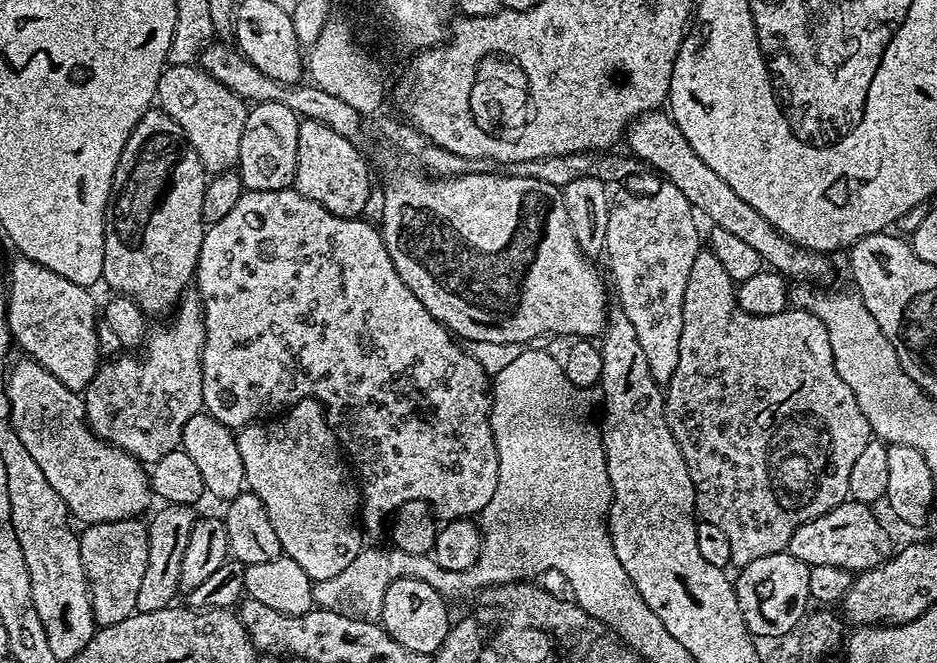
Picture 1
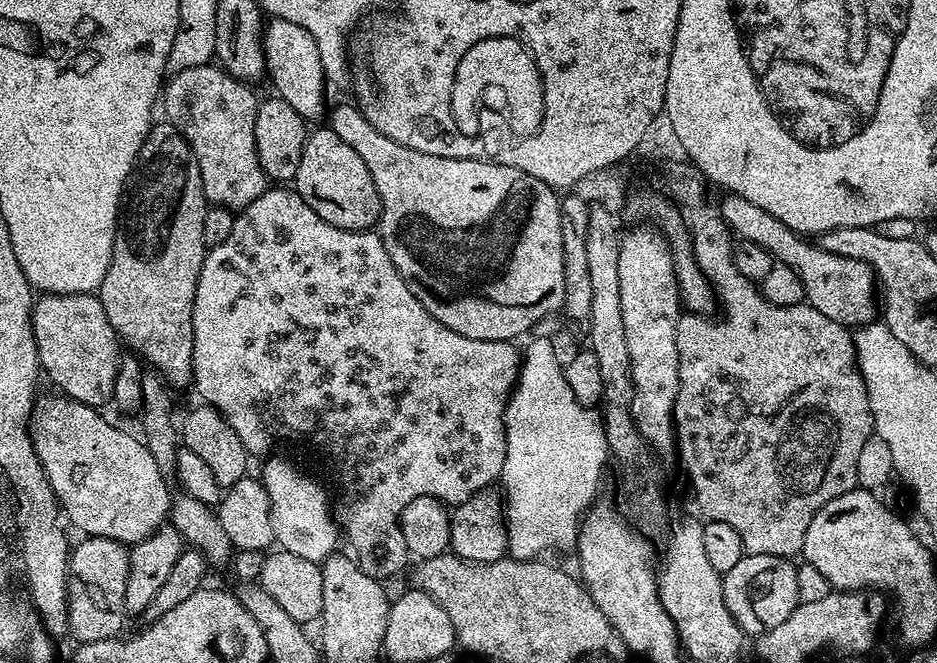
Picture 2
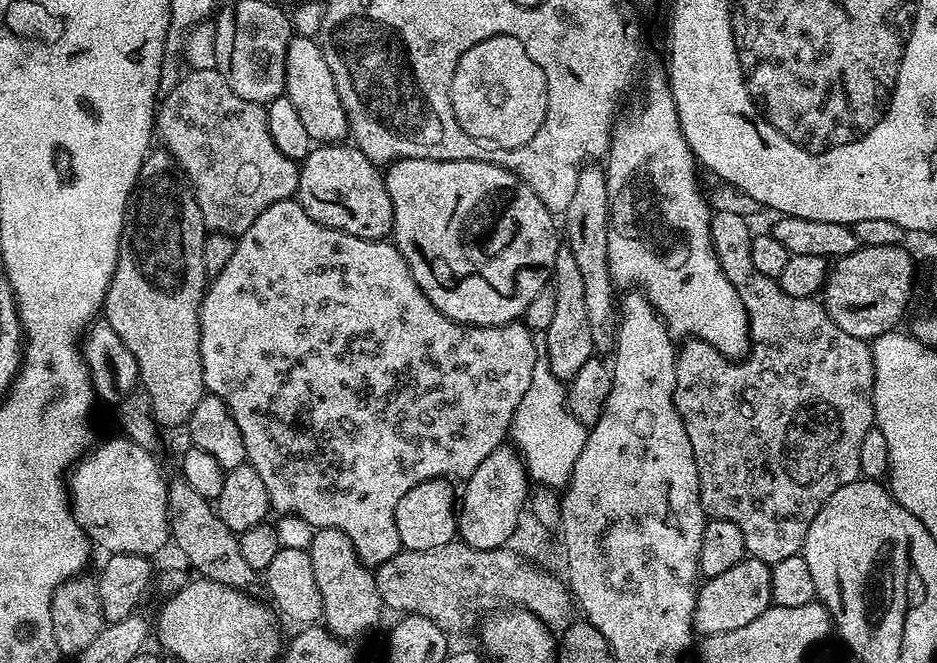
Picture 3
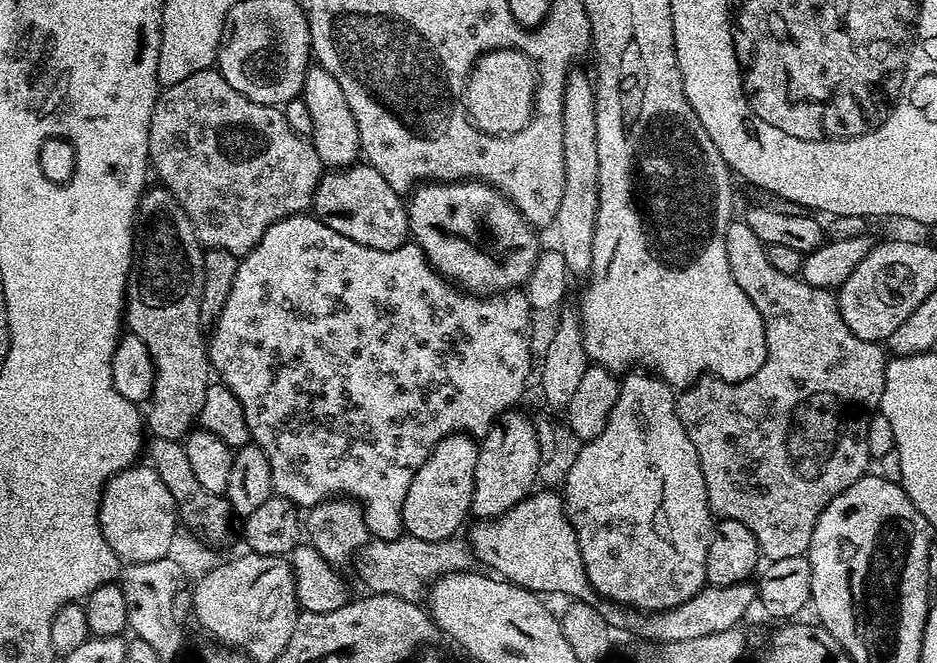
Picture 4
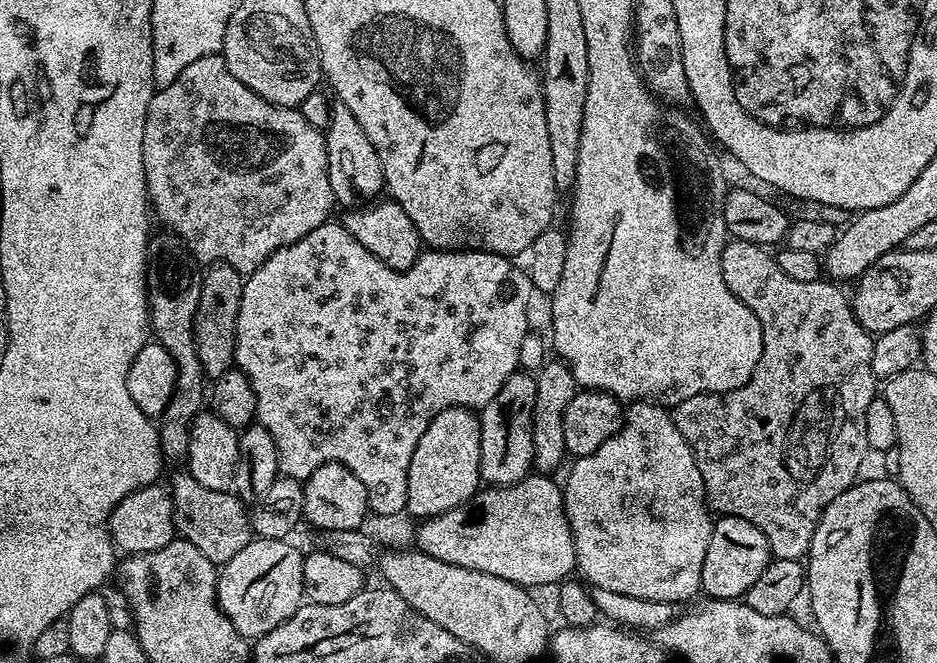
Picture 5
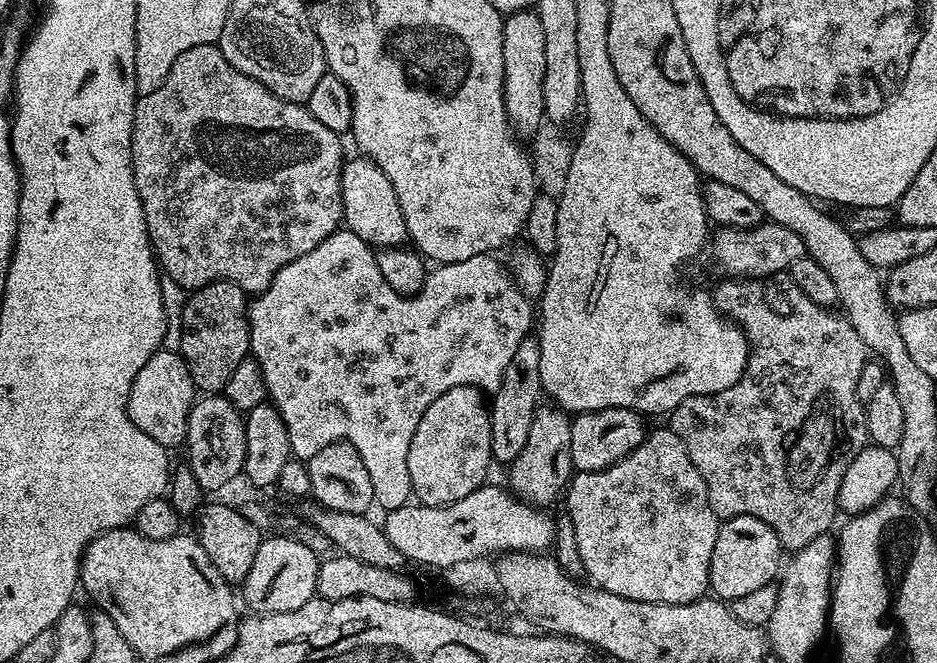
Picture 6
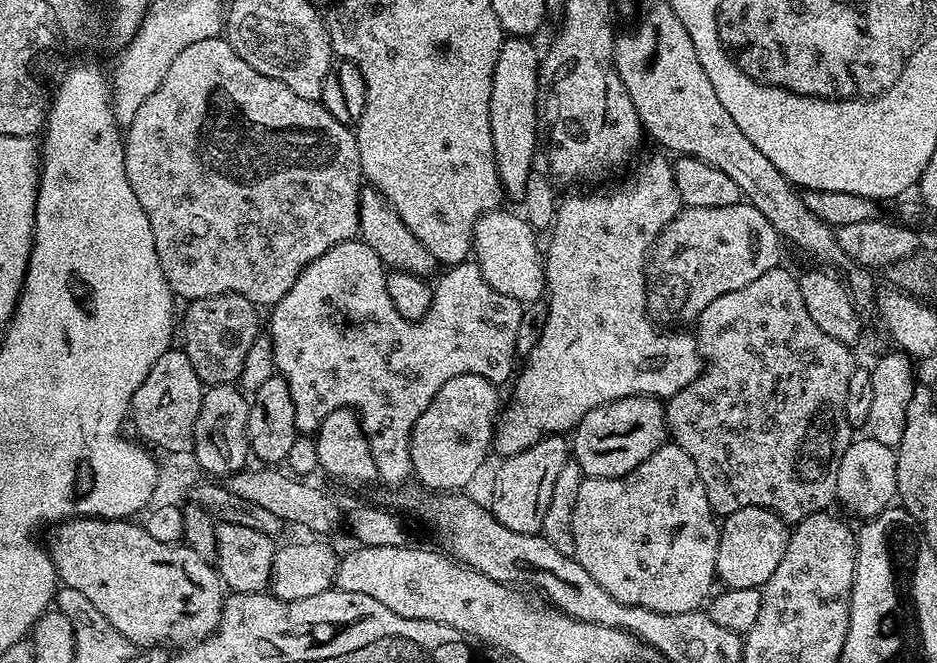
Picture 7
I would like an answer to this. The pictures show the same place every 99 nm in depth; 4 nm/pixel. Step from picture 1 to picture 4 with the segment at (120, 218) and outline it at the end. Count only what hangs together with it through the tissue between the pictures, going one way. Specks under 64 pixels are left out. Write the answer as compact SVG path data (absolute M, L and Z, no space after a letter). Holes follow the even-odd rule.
M163 186L149 187L140 198L140 206L134 229L132 270L128 273L128 291L124 301L124 320L129 333L142 342L152 355L156 378L150 403L146 408L146 428L153 437L183 441L197 427L202 414L202 402L206 402L206 390L210 383L210 361L206 328L200 323L202 290L204 289L204 254L198 234L174 194Z

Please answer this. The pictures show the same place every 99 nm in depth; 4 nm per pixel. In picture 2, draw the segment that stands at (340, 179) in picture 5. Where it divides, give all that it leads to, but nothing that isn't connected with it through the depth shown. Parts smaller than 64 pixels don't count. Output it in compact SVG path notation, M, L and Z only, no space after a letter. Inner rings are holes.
M269 19L265 29L265 67L267 79L272 79L276 87L275 95L286 101L305 122L316 120L324 112L324 88L326 81L322 70L322 58L318 54L318 46L314 46L314 38L302 30L302 26L294 26L294 22Z

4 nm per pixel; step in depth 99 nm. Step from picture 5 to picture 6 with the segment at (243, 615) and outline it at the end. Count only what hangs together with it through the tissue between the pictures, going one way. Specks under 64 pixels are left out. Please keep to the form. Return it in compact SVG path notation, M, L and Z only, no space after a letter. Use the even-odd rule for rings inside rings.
M275 534L269 537L269 540L268 537L261 539L253 565L243 580L242 600L256 614L293 612L298 610L298 606L306 606L306 602L316 596L321 557L314 550L302 546L302 542L294 542L290 538Z

